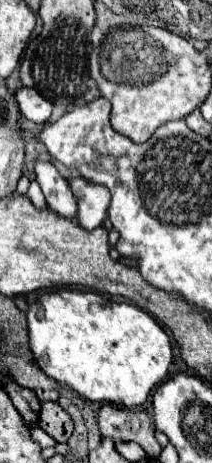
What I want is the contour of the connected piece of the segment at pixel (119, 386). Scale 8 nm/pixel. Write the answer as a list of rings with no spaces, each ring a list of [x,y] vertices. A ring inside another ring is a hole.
[[[58,291],[40,295],[28,311],[30,349],[38,367],[58,383],[68,385],[90,401],[112,403],[116,407],[140,407],[150,391],[160,385],[174,363],[170,337],[142,309],[130,303],[112,303],[96,291]]]

